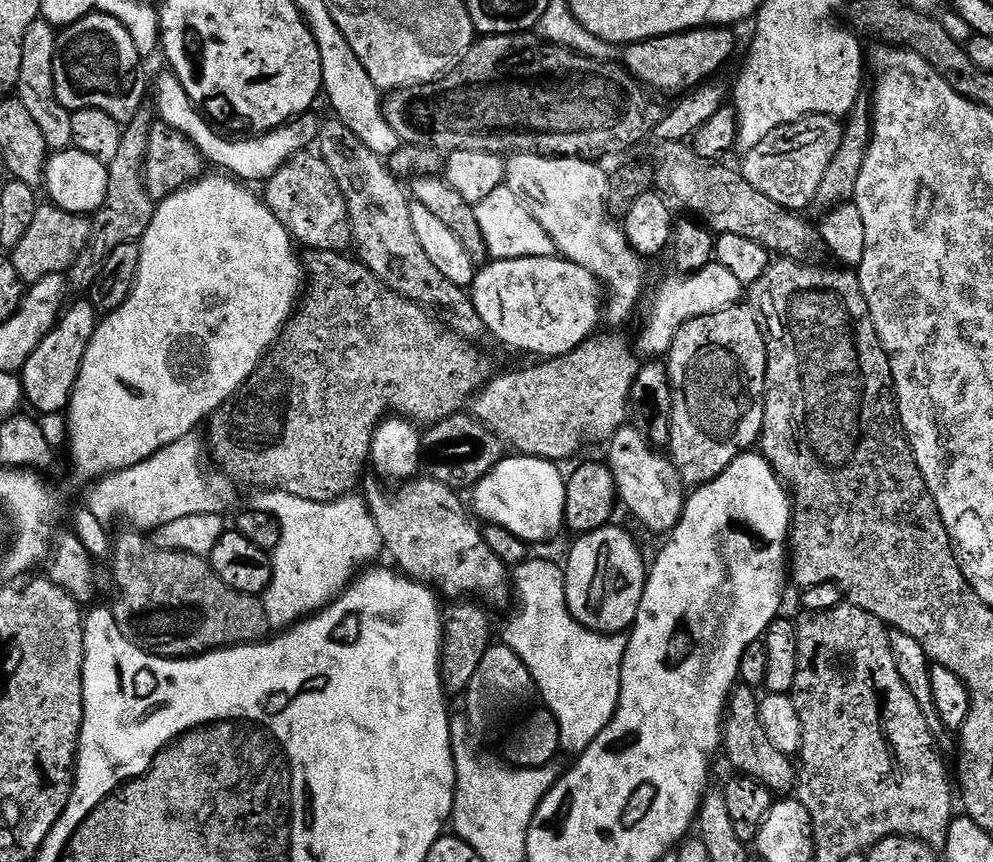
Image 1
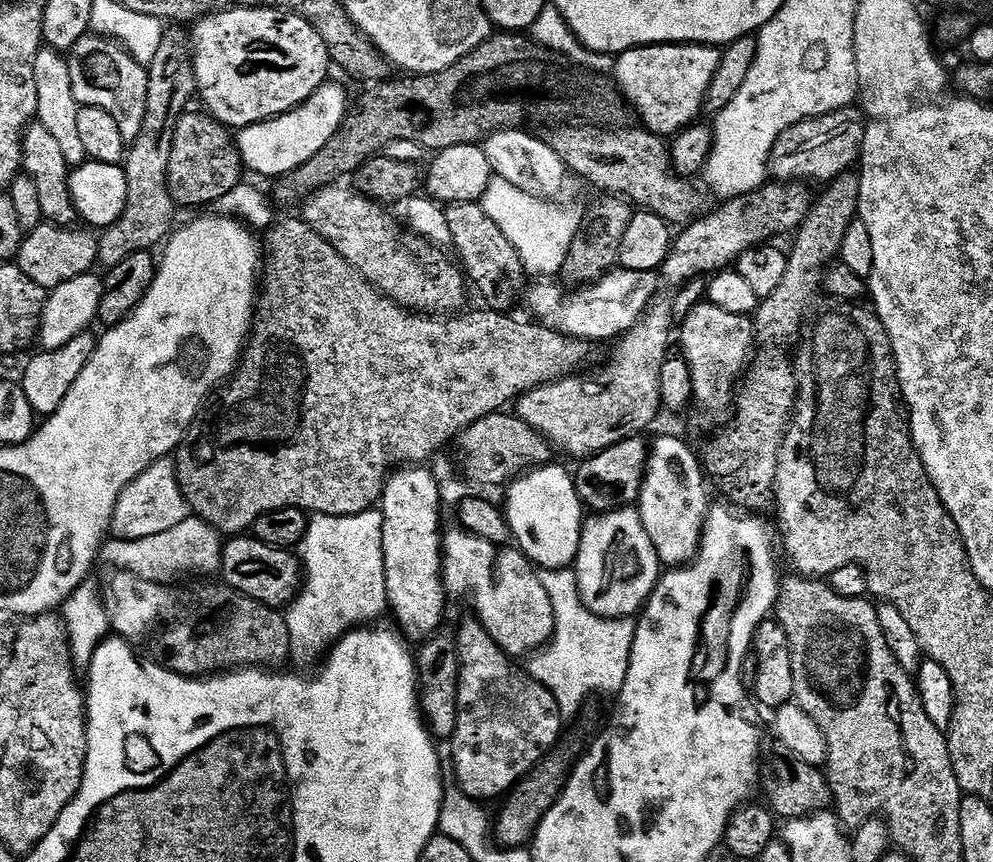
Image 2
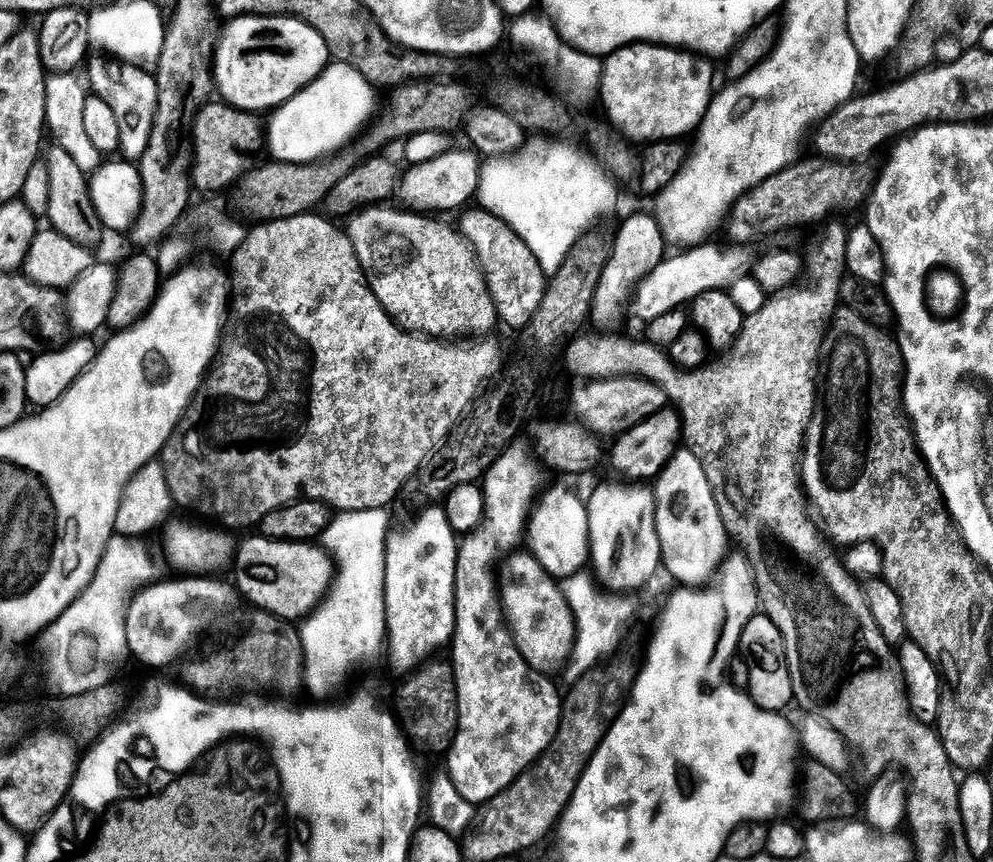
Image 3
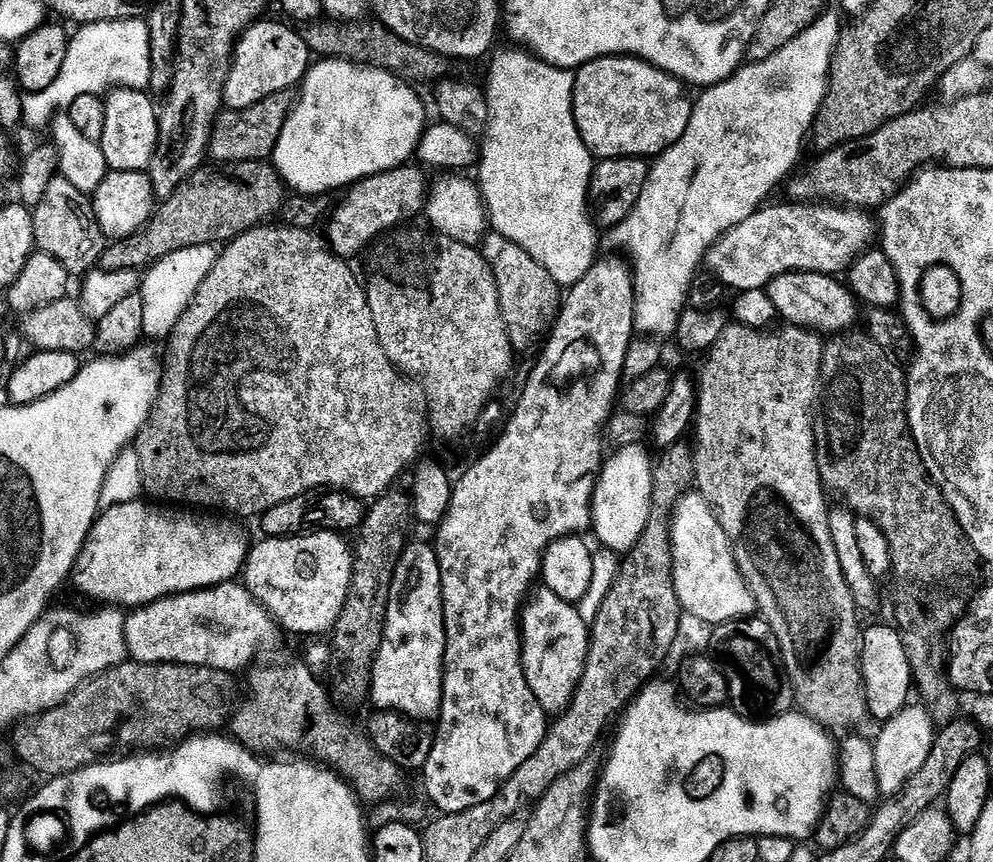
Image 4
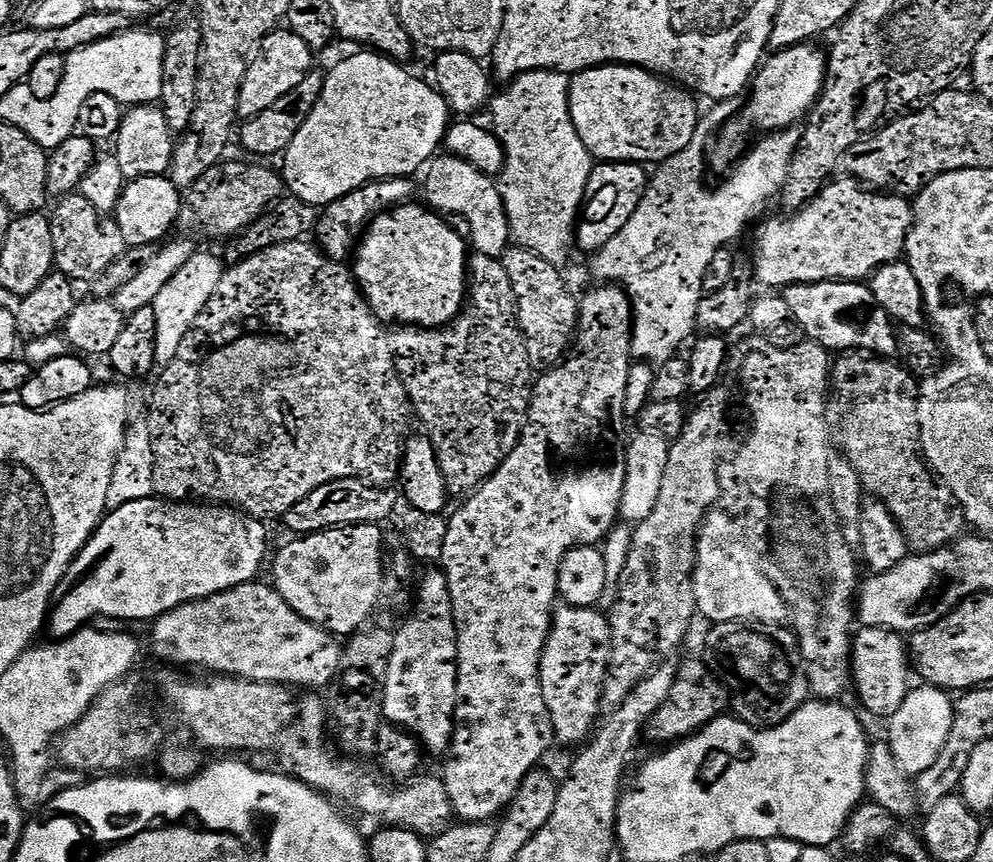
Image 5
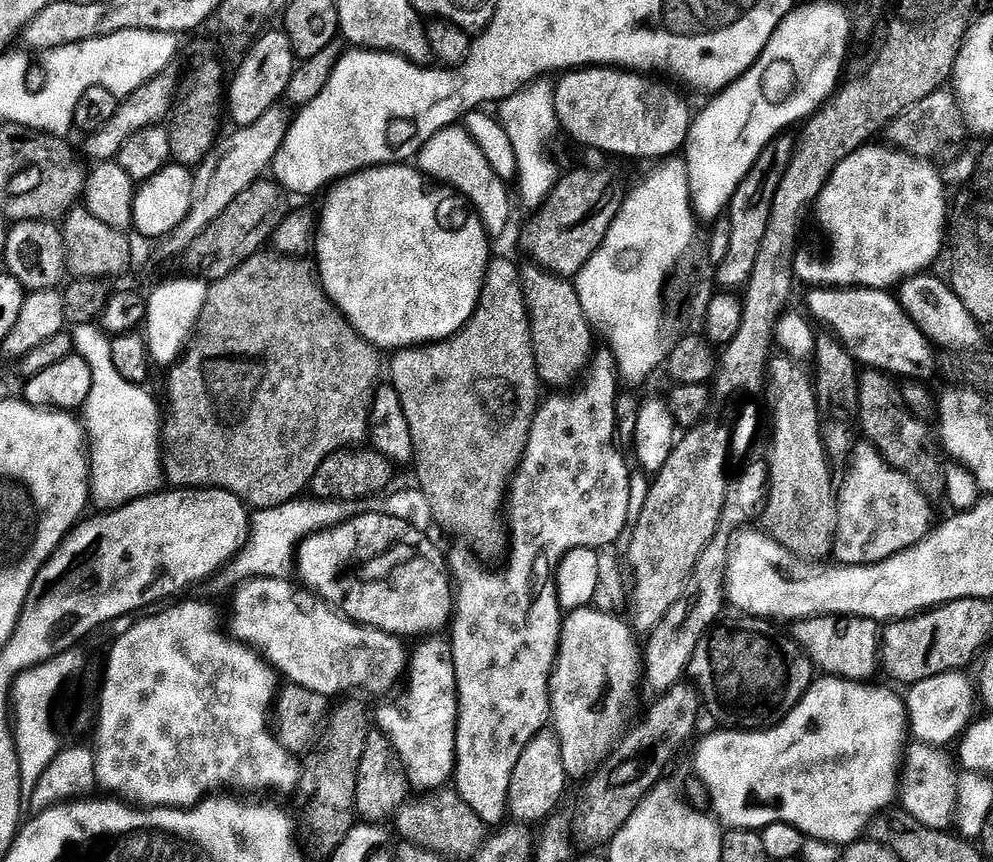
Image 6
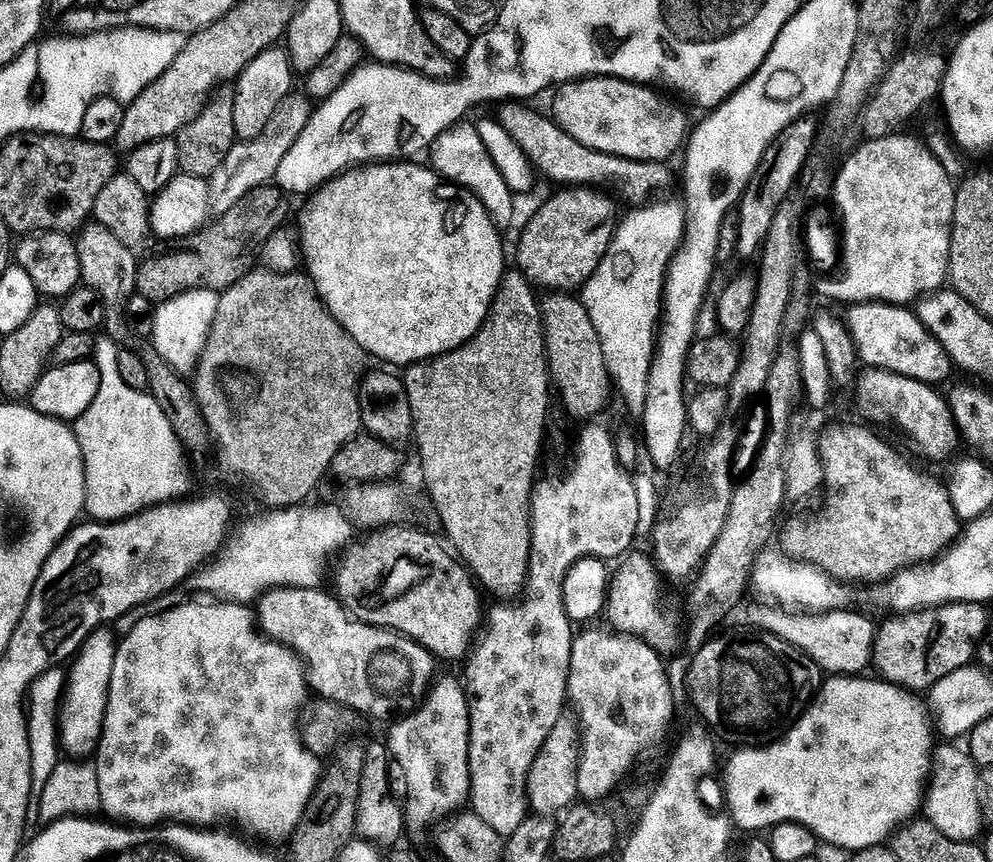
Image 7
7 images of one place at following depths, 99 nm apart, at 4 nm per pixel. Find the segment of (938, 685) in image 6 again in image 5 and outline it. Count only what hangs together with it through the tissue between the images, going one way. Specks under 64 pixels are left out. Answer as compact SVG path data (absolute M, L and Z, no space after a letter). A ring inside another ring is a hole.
M924 684L919 687L913 687L902 706L889 717L886 737L901 772L910 776L920 775L934 764L953 728L955 703L951 695L935 685Z

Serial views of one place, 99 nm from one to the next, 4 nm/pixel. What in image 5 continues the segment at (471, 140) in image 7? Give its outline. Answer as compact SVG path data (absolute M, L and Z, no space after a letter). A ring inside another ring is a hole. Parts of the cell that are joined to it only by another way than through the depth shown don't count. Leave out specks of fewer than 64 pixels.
M437 154L422 162L414 180L419 191L420 188L424 191L422 200L427 207L448 218L457 216L464 223L467 243L475 255L500 258L508 251L508 215L504 210L499 183L493 177L482 174L482 170L470 166L470 162L462 158Z

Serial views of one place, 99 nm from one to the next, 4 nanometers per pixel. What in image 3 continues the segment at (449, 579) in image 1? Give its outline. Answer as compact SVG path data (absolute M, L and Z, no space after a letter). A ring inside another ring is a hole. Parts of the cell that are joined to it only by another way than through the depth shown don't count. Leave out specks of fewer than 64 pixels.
M511 555L503 563L499 581L504 615L516 638L516 645L536 674L553 674L565 667L576 648L576 619L570 610L564 589L531 555ZM504 568L504 572L503 572ZM516 584L520 584L516 588Z

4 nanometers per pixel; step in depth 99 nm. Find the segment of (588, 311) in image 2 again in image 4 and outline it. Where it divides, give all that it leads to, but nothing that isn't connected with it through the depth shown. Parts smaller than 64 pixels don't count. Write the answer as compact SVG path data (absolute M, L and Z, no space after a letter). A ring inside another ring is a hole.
M783 202L777 208L761 207L746 222L734 226L722 236L713 248L708 249L706 268L711 275L733 293L749 292L759 288L767 289L775 276L787 272L827 272L829 274L844 274L852 267L853 262L860 257L873 243L874 220L867 211L853 210L847 206L809 206L795 202Z

